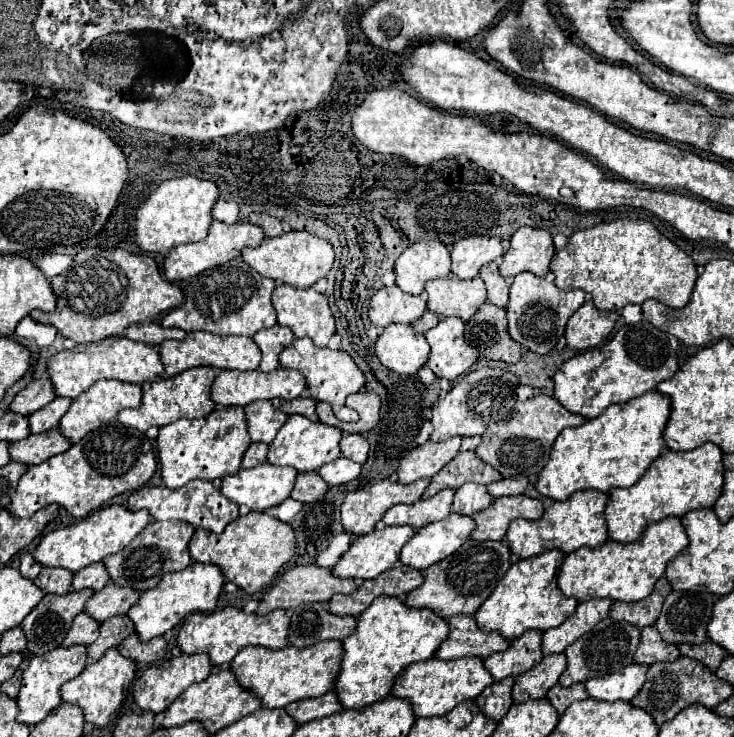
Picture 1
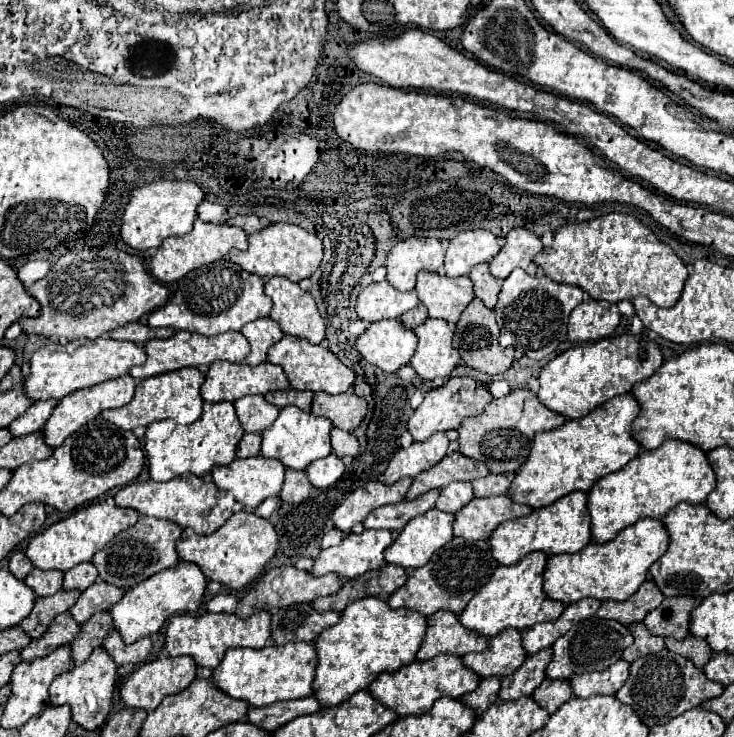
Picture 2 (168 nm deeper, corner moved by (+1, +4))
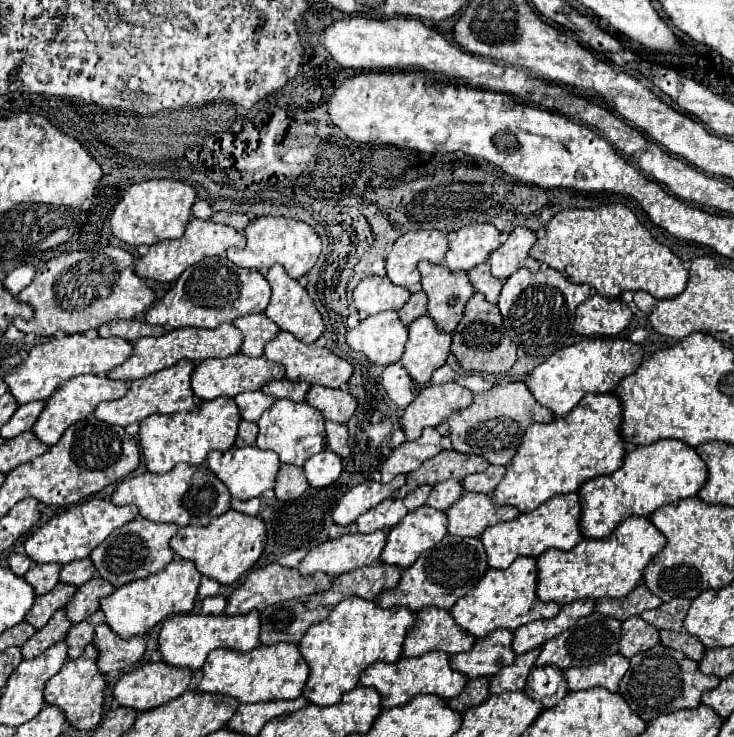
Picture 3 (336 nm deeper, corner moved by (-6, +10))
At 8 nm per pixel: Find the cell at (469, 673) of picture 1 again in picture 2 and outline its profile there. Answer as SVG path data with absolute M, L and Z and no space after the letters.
M442 654L442 656L436 656L432 660L424 660L424 662L414 660L414 662L406 664L406 666L402 666L396 672L384 672L384 674L380 674L378 680L370 686L370 692L386 708L390 708L392 712L396 712L400 718L406 718L406 716L424 714L442 696L460 698L466 692L476 690L478 684L480 684L480 676L476 672L472 672L472 668L464 666L464 662L462 662L460 656Z

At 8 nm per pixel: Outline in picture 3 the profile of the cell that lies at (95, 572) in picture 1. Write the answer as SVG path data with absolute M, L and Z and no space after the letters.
M83 558L83 560L63 564L61 574L59 574L59 582L71 584L71 586L81 586L81 584L89 582L93 578L93 574L95 574L95 568L93 568L91 560Z

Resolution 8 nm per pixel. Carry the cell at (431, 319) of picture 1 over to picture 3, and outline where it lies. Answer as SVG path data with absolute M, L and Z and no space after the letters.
M419 290L419 292L413 292L409 302L399 310L399 318L405 326L409 326L415 318L423 316L425 312L427 312L427 296L423 290Z

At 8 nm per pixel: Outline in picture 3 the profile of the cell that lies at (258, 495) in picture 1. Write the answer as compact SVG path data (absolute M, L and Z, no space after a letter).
M245 446L245 448L231 448L225 452L211 452L207 456L209 470L229 488L229 494L239 500L249 500L253 496L261 496L265 490L273 488L277 470L281 466L277 454L271 450L259 450L257 446Z

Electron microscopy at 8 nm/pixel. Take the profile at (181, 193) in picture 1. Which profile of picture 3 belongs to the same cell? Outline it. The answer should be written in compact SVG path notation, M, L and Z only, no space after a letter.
M145 180L131 184L121 200L115 204L109 218L111 234L129 246L157 244L161 240L181 238L191 216L191 206L195 202L195 190L181 180Z

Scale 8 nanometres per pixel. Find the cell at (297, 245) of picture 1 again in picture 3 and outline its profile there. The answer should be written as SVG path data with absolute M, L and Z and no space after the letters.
M277 216L255 218L243 230L243 236L247 238L247 246L229 248L227 258L235 266L257 268L261 274L265 274L265 270L269 270L273 264L281 264L291 278L301 278L315 266L315 262L321 254L321 240L313 232L313 228L309 224L293 220L293 218L277 218Z

